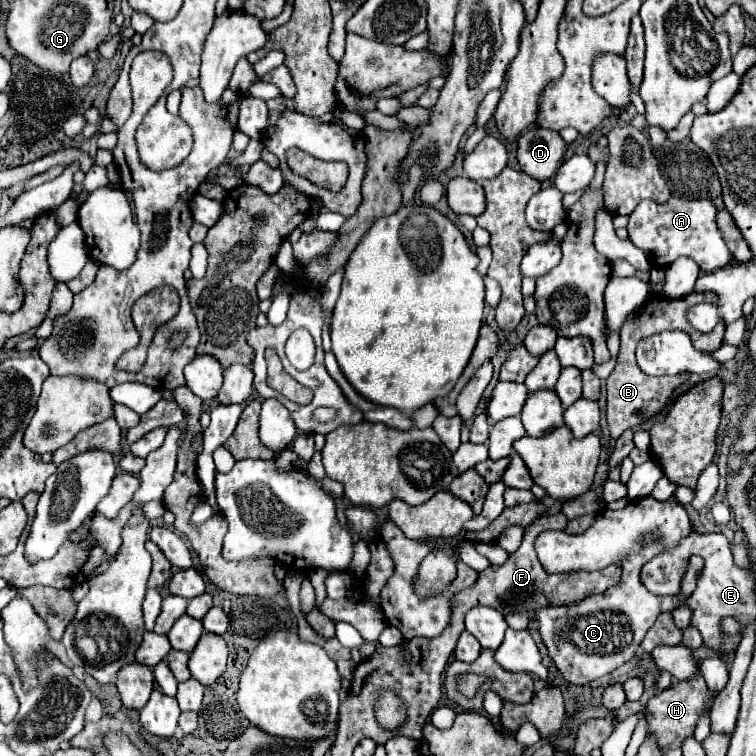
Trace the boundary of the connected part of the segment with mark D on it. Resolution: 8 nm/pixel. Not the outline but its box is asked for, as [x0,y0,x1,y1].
[518,127,566,179]

